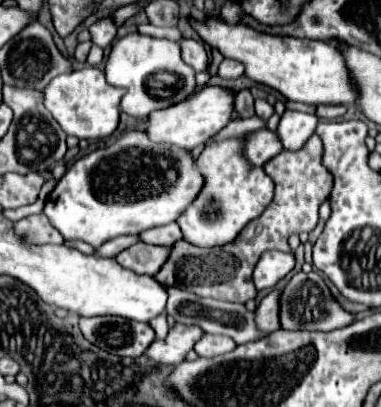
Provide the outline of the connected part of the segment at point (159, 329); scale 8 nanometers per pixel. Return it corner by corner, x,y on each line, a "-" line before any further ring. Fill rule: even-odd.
160,315
158,319
152,319
152,321
150,321
150,327
156,331
156,339
166,339
166,335
168,335
166,315

